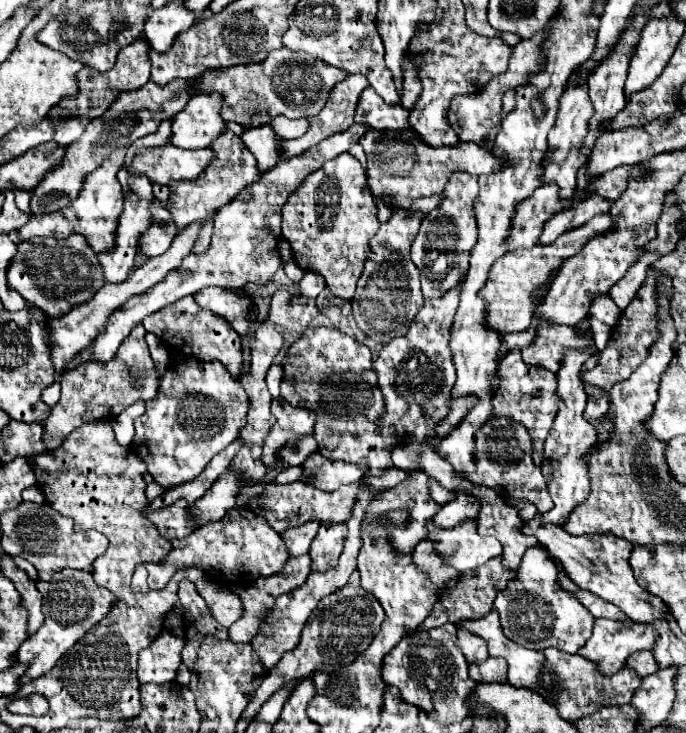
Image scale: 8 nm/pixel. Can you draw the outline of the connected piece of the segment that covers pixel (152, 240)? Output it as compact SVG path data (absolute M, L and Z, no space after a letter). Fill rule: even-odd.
M155 199L155 205L151 205L151 225L147 227L147 233L139 237L139 249L147 257L163 255L171 241L175 237L175 223L171 219L171 213L161 205L159 199Z

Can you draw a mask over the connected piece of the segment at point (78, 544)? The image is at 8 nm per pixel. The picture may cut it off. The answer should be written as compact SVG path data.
M23 501L19 507L9 509L1 517L1 529L3 529L3 551L13 557L25 557L31 555L31 563L37 567L39 577L51 579L53 573L63 571L65 567L73 567L83 571L93 572L95 557L101 557L107 551L107 537L103 537L97 531L75 531L71 517L63 517L61 513L55 513L51 505L43 503L29 503Z

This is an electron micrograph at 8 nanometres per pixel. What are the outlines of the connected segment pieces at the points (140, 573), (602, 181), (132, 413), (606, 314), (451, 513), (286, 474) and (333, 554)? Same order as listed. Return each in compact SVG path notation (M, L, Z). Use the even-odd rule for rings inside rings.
M139 565L133 573L133 585L135 585L135 591L149 591L147 587L147 571L143 565Z
M619 165L613 171L603 173L599 179L591 179L587 185L587 193L599 193L599 197L615 203L621 193L627 189L629 179L645 179L649 175L649 167L645 165Z
M137 401L135 405L129 406L121 415L117 415L112 420L112 427L115 433L115 439L119 445L131 445L135 429L133 429L133 421L135 417L141 417L141 413L145 411L145 403Z
M605 293L603 297L595 297L595 301L591 301L591 315L609 327L613 327L615 321L619 321L619 313L621 309L613 303L609 293Z
M457 491L457 499L443 505L441 511L433 517L433 523L441 529L453 529L455 525L459 525L465 519L475 519L479 513L479 503L475 497L467 495L467 493L459 493Z
M293 467L293 469L283 471L283 475L279 473L279 475L275 477L275 481L279 481L279 483L293 483L293 481L299 481L301 475L303 475L303 469L301 469L301 467Z
M345 523L319 527L319 533L311 543L311 551L309 551L313 559L313 571L325 571L337 565L337 559L343 551L345 537L347 537Z

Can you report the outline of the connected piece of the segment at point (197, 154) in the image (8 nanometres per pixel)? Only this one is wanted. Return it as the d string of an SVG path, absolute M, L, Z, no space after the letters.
M167 145L163 149L143 149L133 157L129 173L139 173L149 177L153 183L167 185L169 181L195 179L211 163L215 153L211 149L183 151L179 147Z

